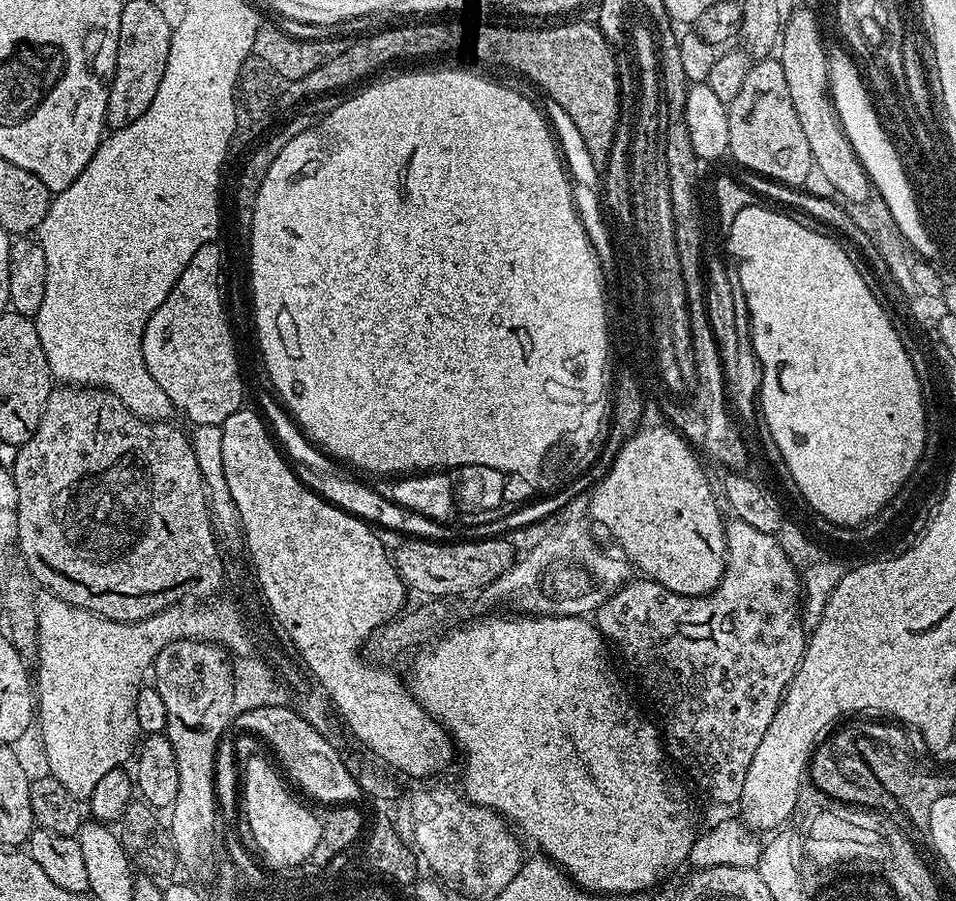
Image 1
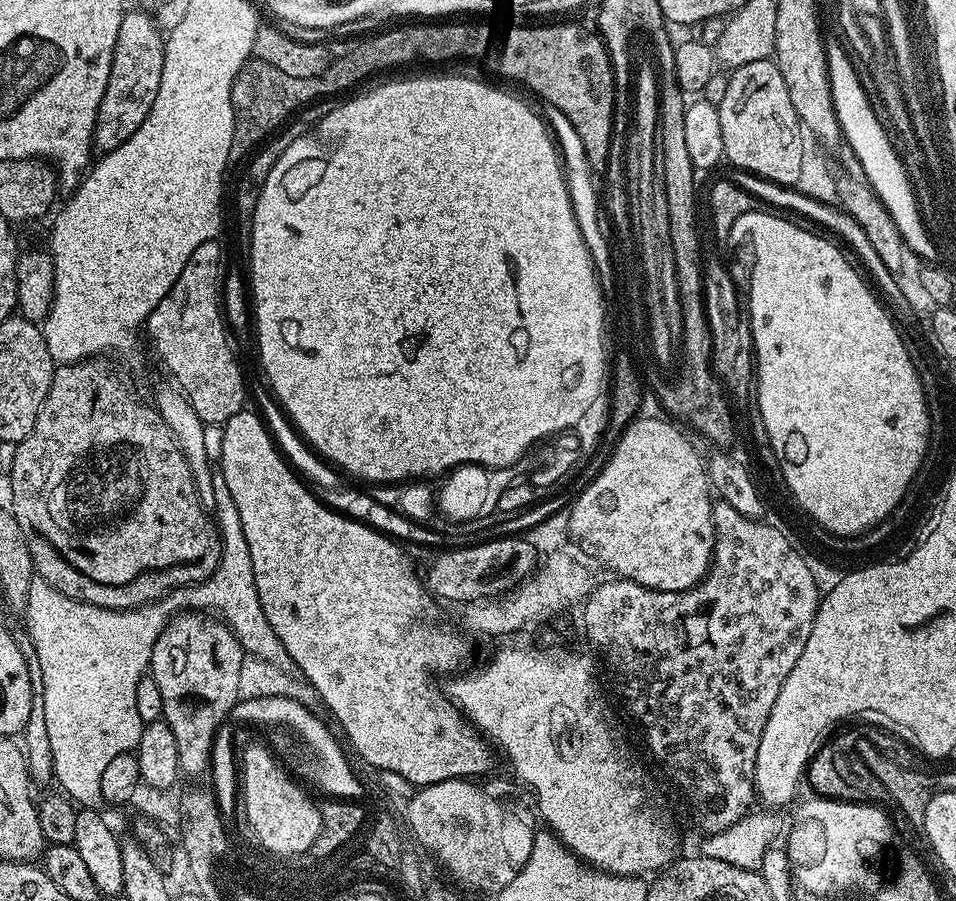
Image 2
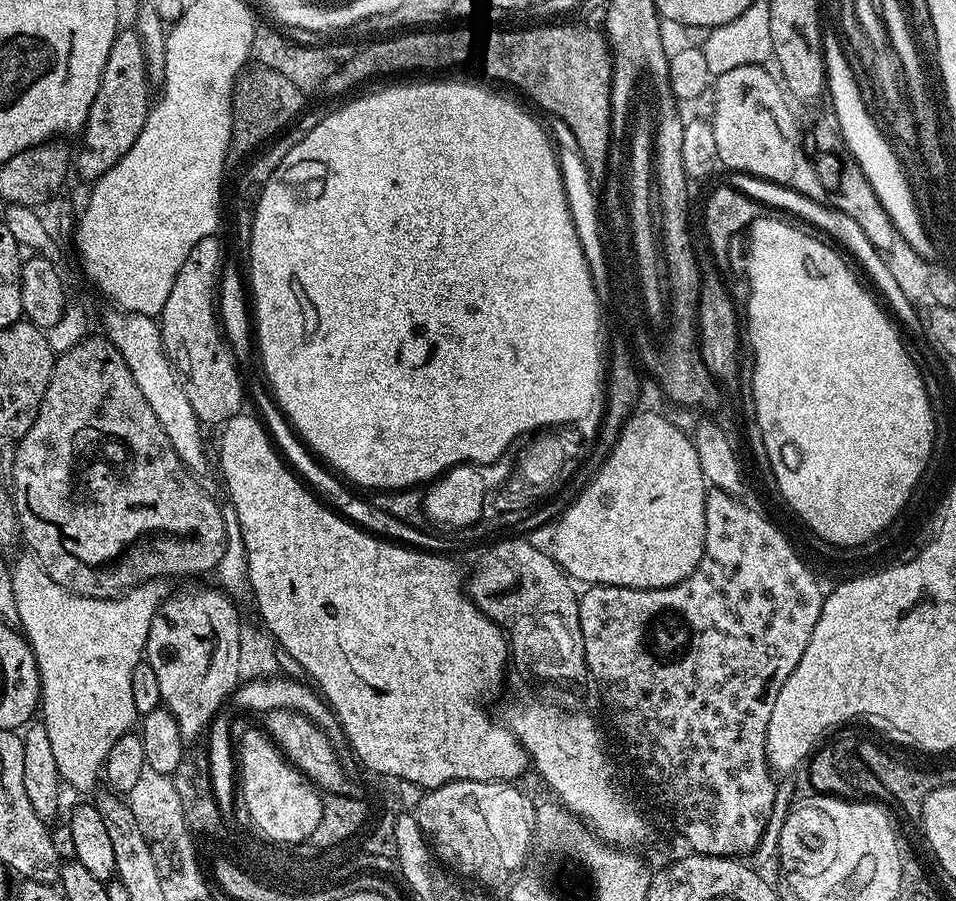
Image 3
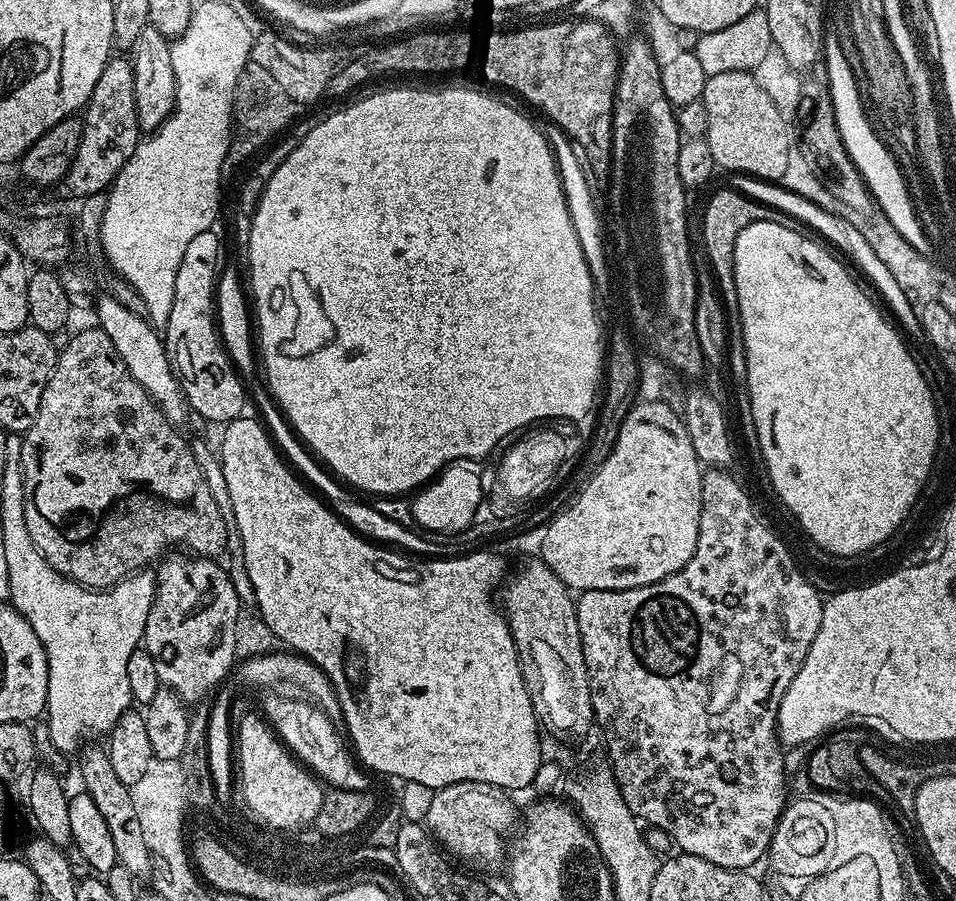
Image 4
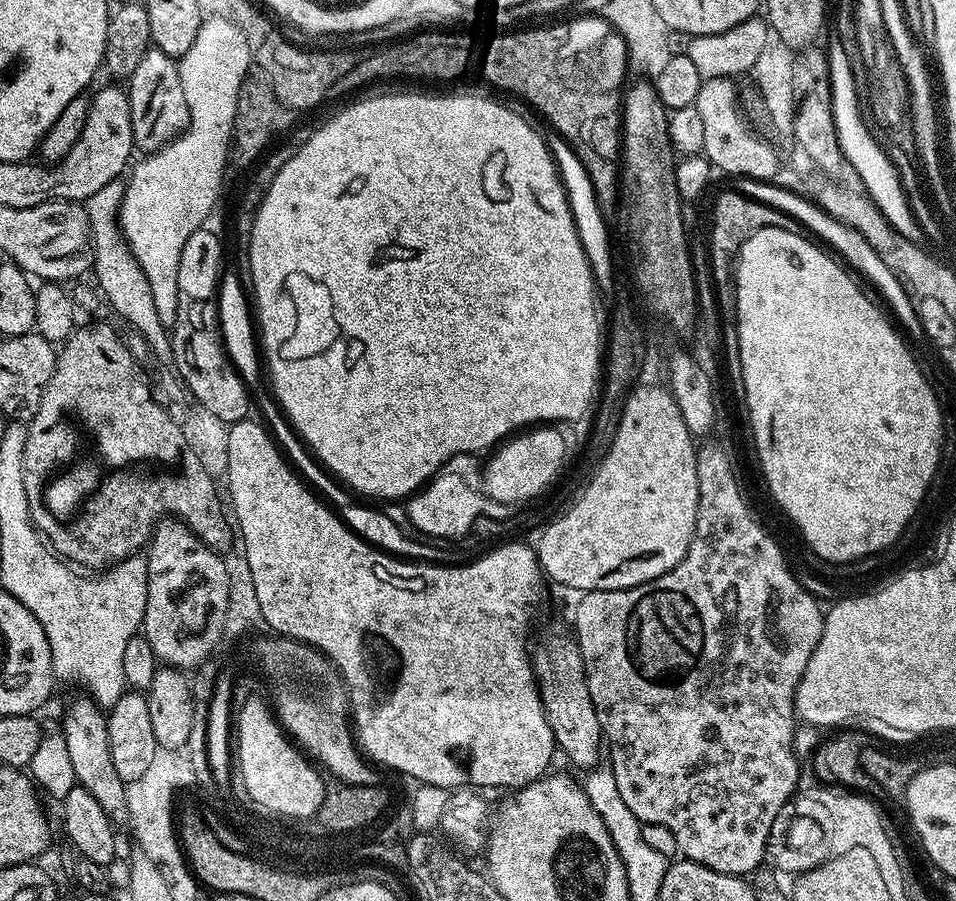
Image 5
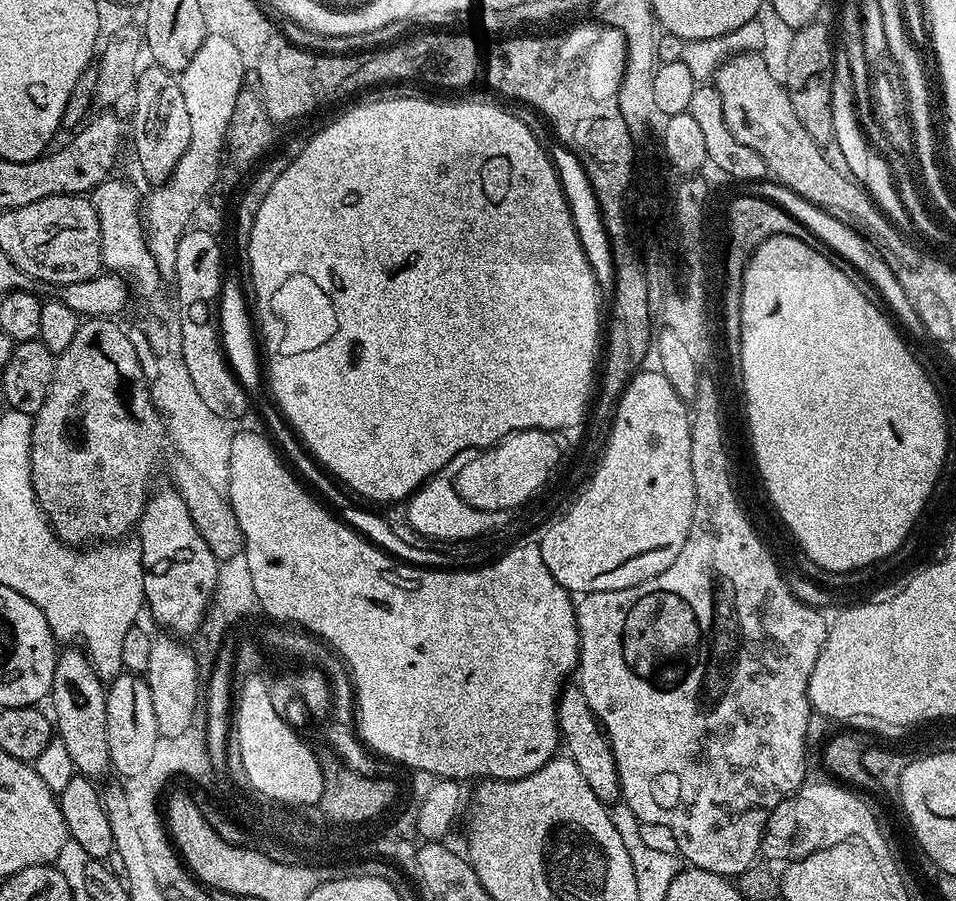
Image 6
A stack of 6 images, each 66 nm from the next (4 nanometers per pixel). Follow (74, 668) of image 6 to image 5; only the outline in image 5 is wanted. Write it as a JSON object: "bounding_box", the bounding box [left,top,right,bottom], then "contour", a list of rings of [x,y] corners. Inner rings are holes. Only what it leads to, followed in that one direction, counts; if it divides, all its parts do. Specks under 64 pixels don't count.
{"bounding_box":[62,697,127,825],"contour":[[[81,697],[69,702],[64,718],[62,717],[67,752],[70,753],[74,766],[76,783],[79,787],[90,790],[90,795],[97,800],[98,806],[102,806],[102,810],[110,817],[113,825],[127,825],[126,781],[118,778],[118,769],[114,767],[114,762],[110,758],[110,734],[105,709],[91,697]]]}

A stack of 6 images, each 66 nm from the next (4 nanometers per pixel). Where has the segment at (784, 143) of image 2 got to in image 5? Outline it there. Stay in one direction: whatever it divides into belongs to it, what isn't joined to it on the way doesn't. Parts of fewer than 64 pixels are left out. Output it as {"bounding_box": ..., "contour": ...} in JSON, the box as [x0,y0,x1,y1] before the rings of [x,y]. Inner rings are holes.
{"bounding_box":[695,76,780,181],"contour":[[[727,76],[700,82],[695,106],[703,121],[703,155],[713,169],[721,168],[734,176],[733,178],[748,177],[752,180],[771,181],[780,163],[778,152],[763,135],[759,136],[744,121],[744,116],[740,113],[740,100],[736,97],[736,84],[735,79]]]}

